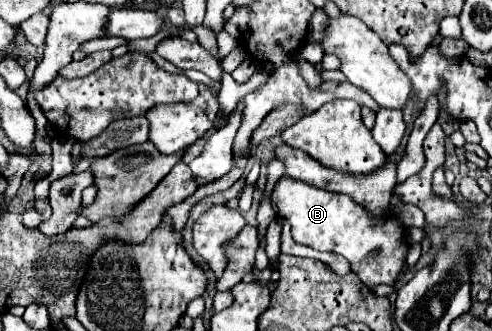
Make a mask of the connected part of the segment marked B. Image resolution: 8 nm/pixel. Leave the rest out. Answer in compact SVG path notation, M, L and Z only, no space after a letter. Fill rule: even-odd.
M289 176L277 180L271 204L279 218L289 220L295 242L321 252L327 250L345 256L351 262L353 272L359 274L361 282L369 288L375 288L379 284L393 286L399 270L407 266L409 230L391 212L377 218L363 204L351 200L347 194L335 194ZM373 250L379 250L379 254L373 256Z

